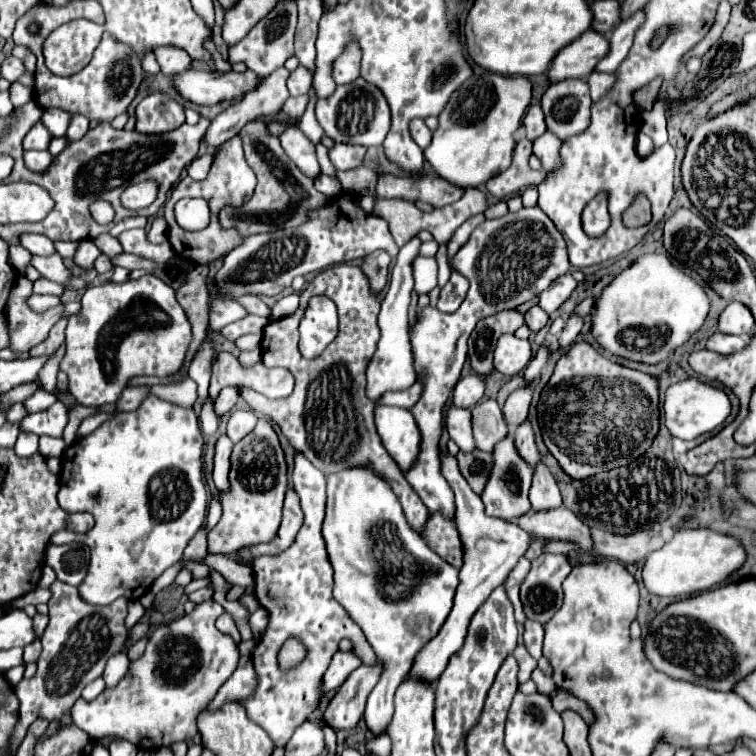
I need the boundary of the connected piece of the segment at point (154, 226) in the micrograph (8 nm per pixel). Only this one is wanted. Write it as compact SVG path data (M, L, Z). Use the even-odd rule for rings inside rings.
M158 214L156 218L152 218L150 230L148 230L148 240L152 244L158 244L158 242L166 242L168 240L168 222L164 222L164 216L162 214Z

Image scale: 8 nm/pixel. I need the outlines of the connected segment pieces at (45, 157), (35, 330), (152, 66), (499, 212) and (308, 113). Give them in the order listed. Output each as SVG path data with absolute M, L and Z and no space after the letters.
M24 150L24 152L22 152L22 158L24 158L24 162L26 162L26 166L28 166L30 170L38 170L38 172L46 170L48 164L52 162L52 154L46 152L46 150L44 150L44 152Z
M20 276L16 280L6 304L8 328L10 328L10 340L12 340L10 350L16 354L28 352L32 346L36 346L40 340L44 340L64 310L64 302L62 302L42 314L32 312L26 308L26 296L30 296L30 294L32 294L32 282L26 276Z
M152 51L146 52L142 57L143 70L149 75L156 75L160 72L160 66L156 61L155 55Z
M501 200L494 205L491 205L484 213L486 219L500 218L509 212L505 200Z
M313 86L309 91L310 101L307 108L300 119L299 129L308 137L314 144L320 143L322 137L324 136L324 131L318 124L315 117L315 105L317 102L317 97Z

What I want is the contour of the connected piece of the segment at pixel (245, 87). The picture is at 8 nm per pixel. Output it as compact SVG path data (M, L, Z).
M188 70L182 74L176 74L172 78L174 90L188 102L200 104L200 106L212 106L222 100L240 98L246 92L256 88L256 82L260 78L246 70L244 74L238 72L198 72Z

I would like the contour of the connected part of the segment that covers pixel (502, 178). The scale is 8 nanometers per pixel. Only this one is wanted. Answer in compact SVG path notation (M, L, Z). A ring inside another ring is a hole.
M526 138L520 140L514 148L510 168L504 170L502 174L498 174L496 178L488 180L486 190L496 198L506 198L508 194L514 194L522 188L538 186L542 182L542 178L546 176L546 172L544 170L532 170L528 166L530 154L532 154L532 142Z

